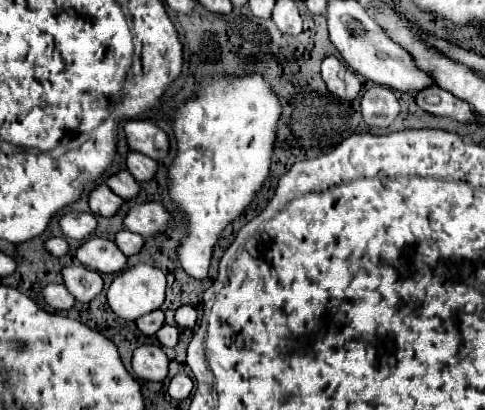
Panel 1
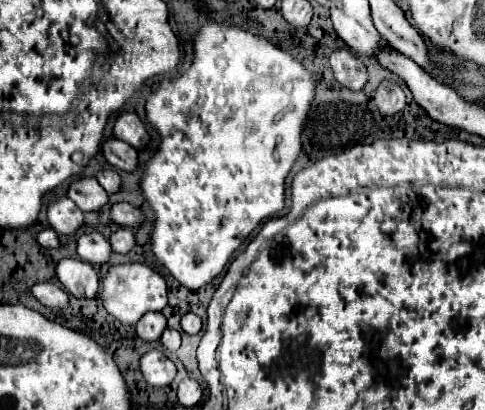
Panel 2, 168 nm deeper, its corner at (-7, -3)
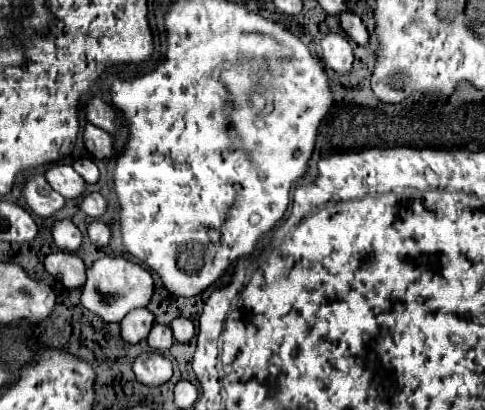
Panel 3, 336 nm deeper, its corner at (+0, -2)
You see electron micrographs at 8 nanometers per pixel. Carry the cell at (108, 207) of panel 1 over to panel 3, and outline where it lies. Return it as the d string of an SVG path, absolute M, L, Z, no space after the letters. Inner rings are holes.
M55 164L45 172L45 178L51 184L51 188L67 200L77 200L85 192L85 180L71 166Z

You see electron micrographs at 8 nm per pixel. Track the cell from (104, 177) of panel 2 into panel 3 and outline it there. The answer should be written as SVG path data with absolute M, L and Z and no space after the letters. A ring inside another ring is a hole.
M79 158L73 162L73 168L77 170L77 174L87 182L87 184L95 184L99 180L99 170L97 166L89 160L89 158Z

